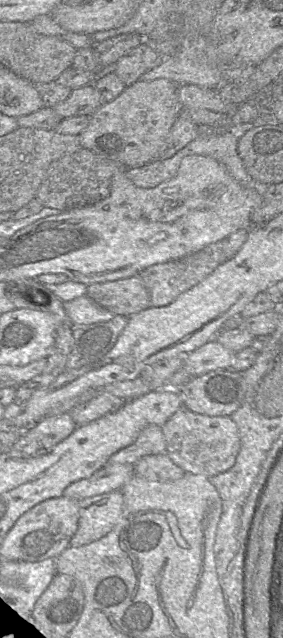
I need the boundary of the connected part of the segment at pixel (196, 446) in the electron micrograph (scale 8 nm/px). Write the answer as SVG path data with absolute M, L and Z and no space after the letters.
M182 407L162 429L167 455L186 473L212 477L225 472L233 465L240 449L238 428L230 416L202 415Z

